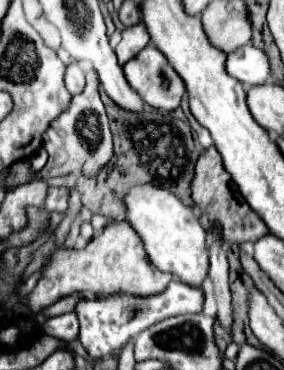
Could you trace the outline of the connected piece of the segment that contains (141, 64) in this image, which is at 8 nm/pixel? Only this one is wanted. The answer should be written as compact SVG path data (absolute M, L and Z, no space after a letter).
M152 44L146 46L136 58L128 60L122 70L128 84L148 106L166 112L172 112L180 106L184 82Z

